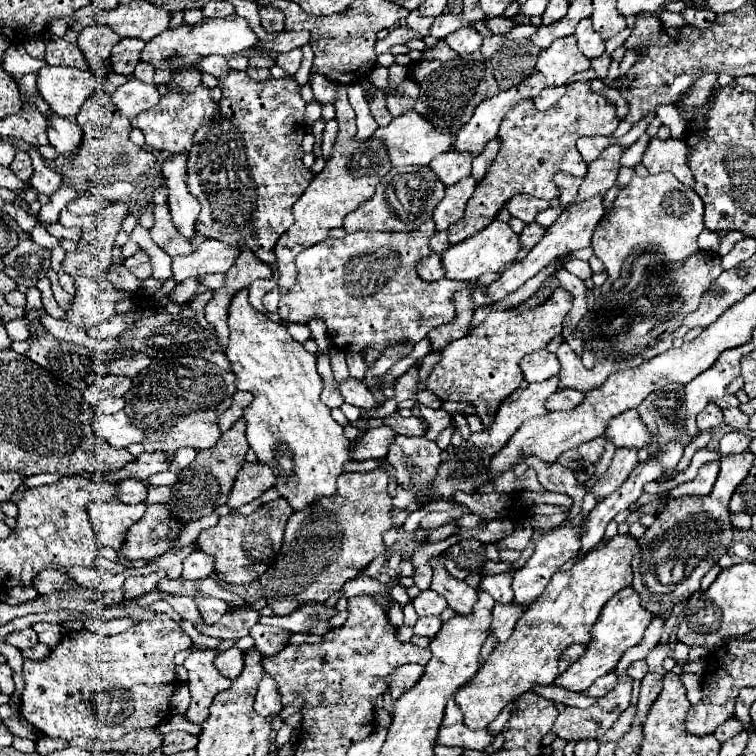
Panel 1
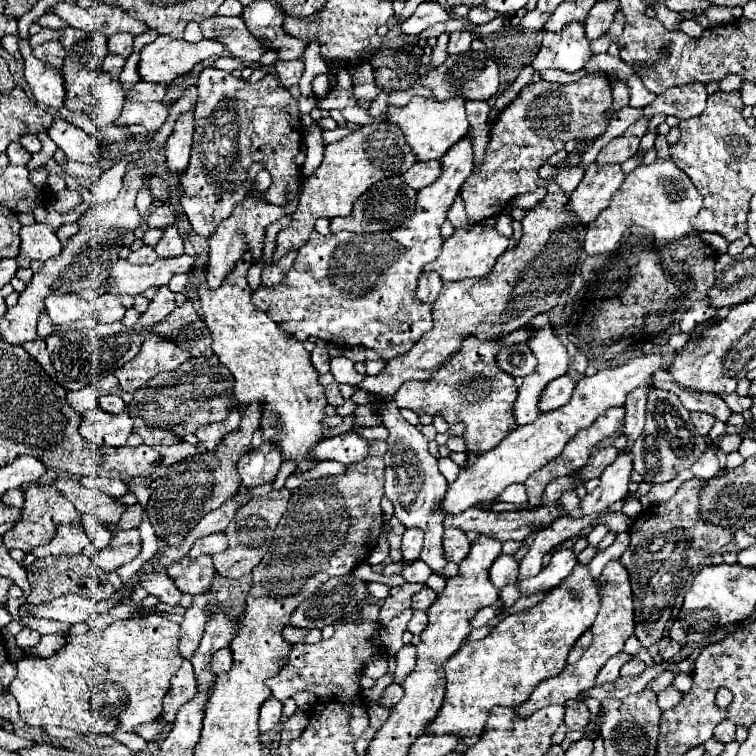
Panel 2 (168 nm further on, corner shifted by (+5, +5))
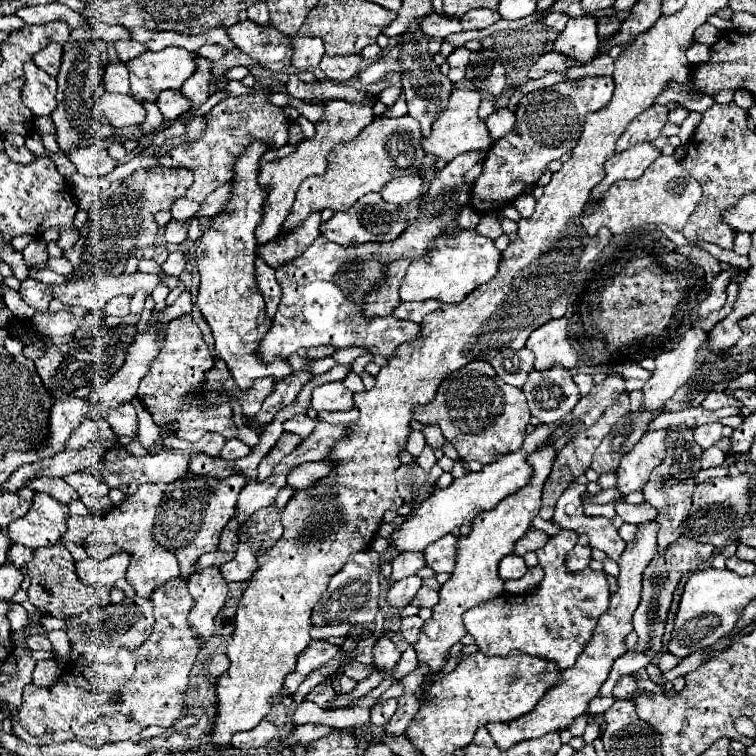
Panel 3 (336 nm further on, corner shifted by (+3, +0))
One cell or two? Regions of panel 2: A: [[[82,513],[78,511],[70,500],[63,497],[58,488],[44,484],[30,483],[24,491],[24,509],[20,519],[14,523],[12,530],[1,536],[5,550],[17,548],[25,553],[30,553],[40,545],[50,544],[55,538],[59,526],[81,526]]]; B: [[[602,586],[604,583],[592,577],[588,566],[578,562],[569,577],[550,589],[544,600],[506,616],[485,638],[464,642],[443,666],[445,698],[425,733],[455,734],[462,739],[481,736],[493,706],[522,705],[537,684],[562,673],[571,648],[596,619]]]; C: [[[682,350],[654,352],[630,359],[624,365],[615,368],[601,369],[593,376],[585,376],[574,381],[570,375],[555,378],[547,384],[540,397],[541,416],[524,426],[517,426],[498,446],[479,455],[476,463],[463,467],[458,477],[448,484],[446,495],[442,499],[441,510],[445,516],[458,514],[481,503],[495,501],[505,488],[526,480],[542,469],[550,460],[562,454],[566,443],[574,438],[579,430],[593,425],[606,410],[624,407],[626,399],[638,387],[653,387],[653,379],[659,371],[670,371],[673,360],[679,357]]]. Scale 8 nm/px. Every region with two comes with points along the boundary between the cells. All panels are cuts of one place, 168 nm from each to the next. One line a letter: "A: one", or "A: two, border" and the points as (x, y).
A: one
B: one
C: two, border (577, 382), (573, 387), (570, 398), (563, 405), (541, 413)

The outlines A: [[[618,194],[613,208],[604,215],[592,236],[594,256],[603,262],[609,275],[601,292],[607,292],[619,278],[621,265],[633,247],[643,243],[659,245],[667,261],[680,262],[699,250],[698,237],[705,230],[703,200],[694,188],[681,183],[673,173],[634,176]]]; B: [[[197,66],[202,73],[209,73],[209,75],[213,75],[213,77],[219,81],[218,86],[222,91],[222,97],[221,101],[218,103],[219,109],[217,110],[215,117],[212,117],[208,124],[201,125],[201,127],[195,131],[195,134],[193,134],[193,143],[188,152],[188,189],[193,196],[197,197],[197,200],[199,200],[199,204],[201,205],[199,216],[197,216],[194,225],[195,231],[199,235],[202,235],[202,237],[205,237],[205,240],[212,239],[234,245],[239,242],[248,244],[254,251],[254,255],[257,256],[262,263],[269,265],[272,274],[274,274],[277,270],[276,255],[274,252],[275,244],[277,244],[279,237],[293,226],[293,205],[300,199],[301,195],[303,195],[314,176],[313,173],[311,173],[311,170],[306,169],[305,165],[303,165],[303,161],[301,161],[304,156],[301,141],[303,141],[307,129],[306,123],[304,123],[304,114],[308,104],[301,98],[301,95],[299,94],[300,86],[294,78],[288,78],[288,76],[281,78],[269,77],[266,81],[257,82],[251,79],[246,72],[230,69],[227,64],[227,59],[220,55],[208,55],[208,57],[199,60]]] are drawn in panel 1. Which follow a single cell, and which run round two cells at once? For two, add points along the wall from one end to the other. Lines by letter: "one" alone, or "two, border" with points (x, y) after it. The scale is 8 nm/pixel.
A: one
B: one

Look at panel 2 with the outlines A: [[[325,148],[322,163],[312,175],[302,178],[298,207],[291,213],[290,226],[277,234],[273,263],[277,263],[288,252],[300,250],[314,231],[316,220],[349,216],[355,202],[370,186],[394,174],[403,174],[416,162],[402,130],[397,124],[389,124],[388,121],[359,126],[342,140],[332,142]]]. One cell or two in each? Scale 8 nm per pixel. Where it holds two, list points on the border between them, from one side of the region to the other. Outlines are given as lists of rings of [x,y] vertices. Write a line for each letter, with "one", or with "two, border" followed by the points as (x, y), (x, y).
A: one

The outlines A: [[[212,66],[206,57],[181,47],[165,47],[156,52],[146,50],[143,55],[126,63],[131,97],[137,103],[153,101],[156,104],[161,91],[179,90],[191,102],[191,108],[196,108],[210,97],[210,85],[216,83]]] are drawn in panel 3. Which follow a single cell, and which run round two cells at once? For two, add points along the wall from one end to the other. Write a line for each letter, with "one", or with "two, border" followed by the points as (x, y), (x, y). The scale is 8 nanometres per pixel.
A: two, border (197, 54), (194, 72), (182, 84), (179, 90)

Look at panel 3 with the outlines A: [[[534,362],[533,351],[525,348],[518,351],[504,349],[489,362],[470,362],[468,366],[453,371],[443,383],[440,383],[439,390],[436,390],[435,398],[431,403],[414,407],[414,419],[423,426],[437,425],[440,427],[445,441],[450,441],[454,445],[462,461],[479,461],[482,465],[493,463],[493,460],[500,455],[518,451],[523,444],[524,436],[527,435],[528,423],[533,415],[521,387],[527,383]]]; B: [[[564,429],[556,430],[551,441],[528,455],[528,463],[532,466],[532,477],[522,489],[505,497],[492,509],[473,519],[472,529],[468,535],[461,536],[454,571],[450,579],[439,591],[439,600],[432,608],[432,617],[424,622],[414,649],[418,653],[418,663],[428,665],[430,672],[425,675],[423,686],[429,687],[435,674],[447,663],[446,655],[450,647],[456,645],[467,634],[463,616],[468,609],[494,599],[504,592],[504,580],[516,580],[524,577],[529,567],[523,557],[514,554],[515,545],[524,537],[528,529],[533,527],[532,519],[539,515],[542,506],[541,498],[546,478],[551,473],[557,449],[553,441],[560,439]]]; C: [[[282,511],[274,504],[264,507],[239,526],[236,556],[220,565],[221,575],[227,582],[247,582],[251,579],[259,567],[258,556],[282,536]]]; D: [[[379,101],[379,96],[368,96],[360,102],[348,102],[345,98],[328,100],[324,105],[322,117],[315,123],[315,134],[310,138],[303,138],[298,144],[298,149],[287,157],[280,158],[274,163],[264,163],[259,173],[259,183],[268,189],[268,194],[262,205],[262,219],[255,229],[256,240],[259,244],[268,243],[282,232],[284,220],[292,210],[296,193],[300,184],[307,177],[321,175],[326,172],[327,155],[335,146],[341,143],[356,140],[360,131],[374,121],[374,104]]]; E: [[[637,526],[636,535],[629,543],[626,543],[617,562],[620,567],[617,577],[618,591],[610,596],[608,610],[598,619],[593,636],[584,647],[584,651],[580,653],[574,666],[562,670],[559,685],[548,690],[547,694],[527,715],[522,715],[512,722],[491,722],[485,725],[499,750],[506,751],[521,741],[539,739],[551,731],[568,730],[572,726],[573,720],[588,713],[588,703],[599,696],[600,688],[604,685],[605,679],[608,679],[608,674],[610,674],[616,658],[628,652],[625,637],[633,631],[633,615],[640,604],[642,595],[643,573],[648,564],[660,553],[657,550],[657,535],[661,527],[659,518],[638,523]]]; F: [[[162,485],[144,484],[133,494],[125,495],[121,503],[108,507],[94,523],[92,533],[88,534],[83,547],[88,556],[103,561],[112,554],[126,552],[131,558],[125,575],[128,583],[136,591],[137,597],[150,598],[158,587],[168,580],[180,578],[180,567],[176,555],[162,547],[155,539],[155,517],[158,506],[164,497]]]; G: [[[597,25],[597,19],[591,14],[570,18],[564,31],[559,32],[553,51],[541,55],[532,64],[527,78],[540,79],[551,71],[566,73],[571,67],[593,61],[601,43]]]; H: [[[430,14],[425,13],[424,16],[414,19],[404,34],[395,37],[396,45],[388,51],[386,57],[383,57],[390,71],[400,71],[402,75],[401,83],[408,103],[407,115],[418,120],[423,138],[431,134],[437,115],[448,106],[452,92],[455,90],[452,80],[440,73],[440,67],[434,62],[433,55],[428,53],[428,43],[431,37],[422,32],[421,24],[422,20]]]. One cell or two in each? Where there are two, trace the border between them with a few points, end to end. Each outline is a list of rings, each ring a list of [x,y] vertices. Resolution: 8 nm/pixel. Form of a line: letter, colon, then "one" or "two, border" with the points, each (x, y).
A: two, border (489, 361), (489, 364), (500, 379), (520, 388)
B: two, border (513, 554), (507, 554), (498, 563), (498, 573), (503, 580)
C: one
D: one
E: one
F: one
G: two, border (553, 50), (566, 54), (581, 64)
H: one

